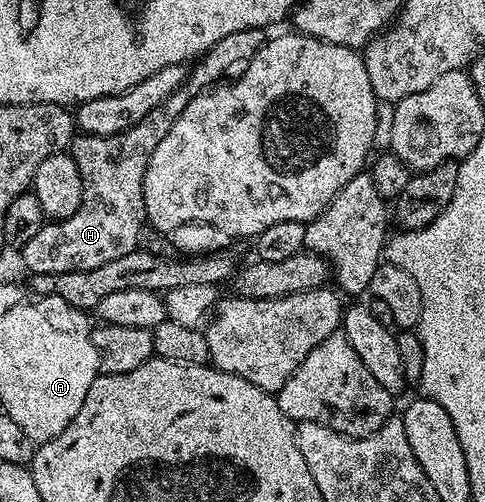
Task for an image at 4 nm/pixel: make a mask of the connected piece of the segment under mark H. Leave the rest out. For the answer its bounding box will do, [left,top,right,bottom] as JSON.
[20,36,235,276]

